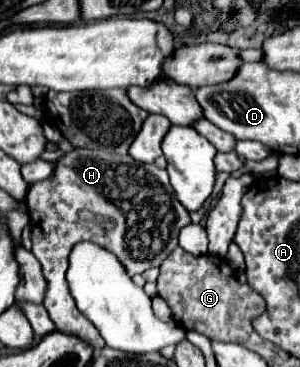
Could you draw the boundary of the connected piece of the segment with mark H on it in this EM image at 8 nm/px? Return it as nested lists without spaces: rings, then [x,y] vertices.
[[[75,149],[67,153],[57,163],[51,179],[29,187],[25,203],[31,219],[31,251],[47,279],[43,305],[57,331],[83,339],[95,351],[101,351],[105,343],[99,331],[77,311],[65,281],[71,247],[79,241],[93,241],[115,253],[127,273],[135,275],[159,267],[177,247],[179,229],[191,221],[189,211],[175,197],[165,169],[139,163],[129,155],[121,157],[97,149]]]

